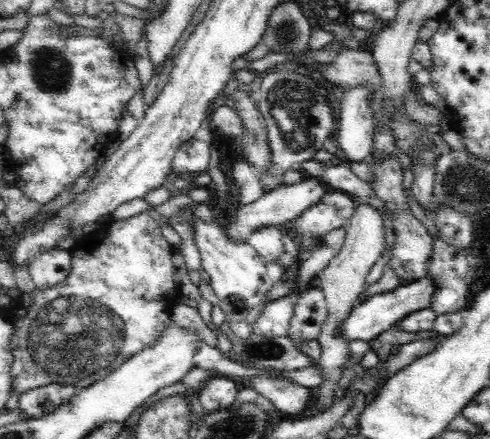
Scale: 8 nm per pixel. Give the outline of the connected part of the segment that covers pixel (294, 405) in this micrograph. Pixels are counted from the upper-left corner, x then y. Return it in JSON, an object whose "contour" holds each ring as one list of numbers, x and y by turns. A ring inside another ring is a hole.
{"contour":[[270,378,252,380,254,389,264,398,268,399,268,403,272,404,275,410,284,414,300,414,304,412,310,402,312,402,312,392,309,388,299,386,288,380,270,380]]}

